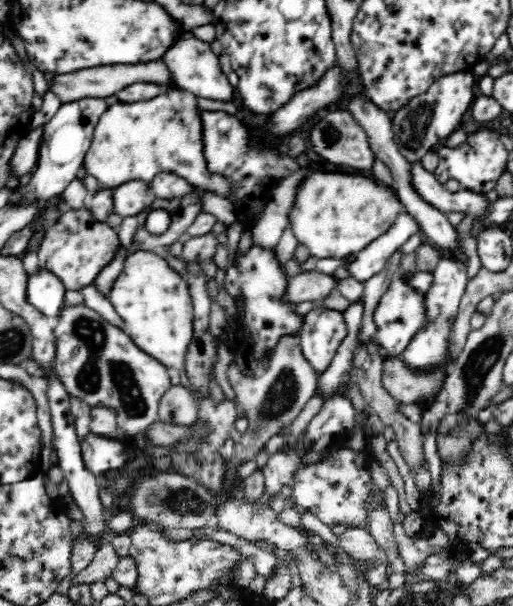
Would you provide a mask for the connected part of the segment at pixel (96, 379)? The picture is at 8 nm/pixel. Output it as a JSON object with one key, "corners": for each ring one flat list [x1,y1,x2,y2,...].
{"corners":[[65,306,56,325,56,353,53,370,70,396,93,406,113,411,118,428,129,436,148,431,149,425,159,422,158,408,163,394,173,386,168,367,152,355,143,353,119,327,113,327,99,312,87,306]]}

